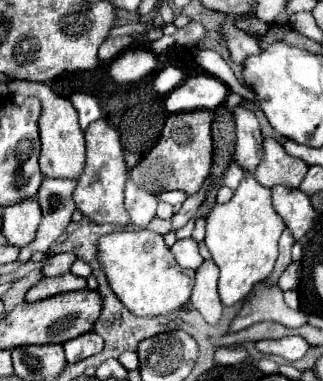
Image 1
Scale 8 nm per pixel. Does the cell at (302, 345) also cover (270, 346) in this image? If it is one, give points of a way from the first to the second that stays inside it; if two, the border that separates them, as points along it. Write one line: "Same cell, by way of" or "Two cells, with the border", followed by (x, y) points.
Same cell, by way of (286, 347)

